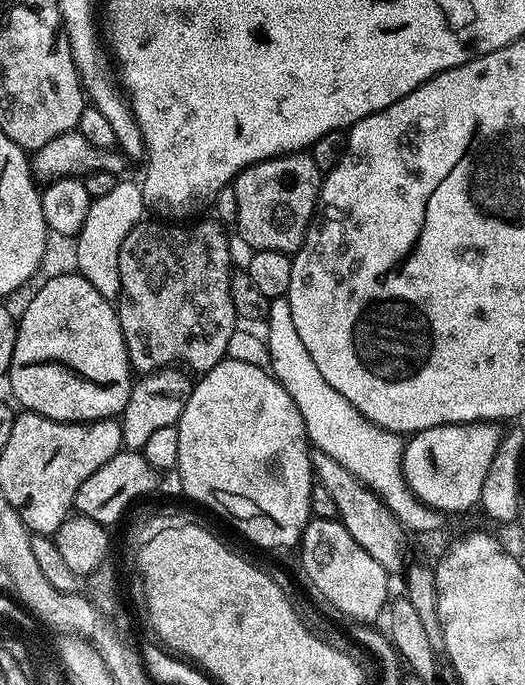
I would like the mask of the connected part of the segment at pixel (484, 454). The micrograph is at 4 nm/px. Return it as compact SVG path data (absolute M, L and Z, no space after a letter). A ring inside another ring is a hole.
M486 420L468 424L430 426L430 430L409 435L404 445L404 480L408 489L431 508L445 514L462 512L479 505L486 470L502 439L501 425Z

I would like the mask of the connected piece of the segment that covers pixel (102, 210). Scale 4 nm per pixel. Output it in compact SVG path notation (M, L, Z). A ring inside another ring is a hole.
M126 178L121 179L119 184L102 197L91 201L89 212L85 218L84 225L75 234L78 250L77 272L102 294L102 298L115 301L120 296L120 275L118 274L118 250L122 242L126 242L126 234L135 224L145 219L146 192L143 187L131 184Z

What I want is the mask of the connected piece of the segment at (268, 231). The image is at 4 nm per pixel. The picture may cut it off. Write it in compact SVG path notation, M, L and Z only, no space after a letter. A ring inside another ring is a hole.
M307 151L290 152L287 156L273 156L271 160L251 164L234 181L238 198L235 231L240 231L249 249L295 254L304 244L308 226L318 211L321 183L322 173Z

